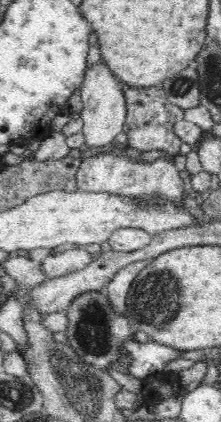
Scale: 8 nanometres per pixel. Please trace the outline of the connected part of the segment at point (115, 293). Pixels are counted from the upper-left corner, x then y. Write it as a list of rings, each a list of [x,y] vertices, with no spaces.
[[[143,258],[138,262],[132,262],[120,268],[112,280],[105,286],[105,300],[111,304],[115,311],[126,316],[126,296],[128,296],[129,285],[132,284],[133,278],[136,274],[149,264],[149,260]]]

